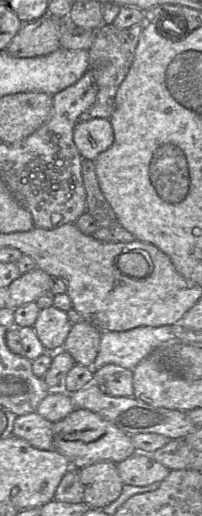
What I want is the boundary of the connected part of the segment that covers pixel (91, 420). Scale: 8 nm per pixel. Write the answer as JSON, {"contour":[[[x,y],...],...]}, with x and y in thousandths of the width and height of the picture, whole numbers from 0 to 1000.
{"contour":[[[371,793],[317,812],[267,820],[262,870],[327,886],[347,903],[376,909],[505,893],[579,899],[673,878],[649,845],[426,793]]]}

